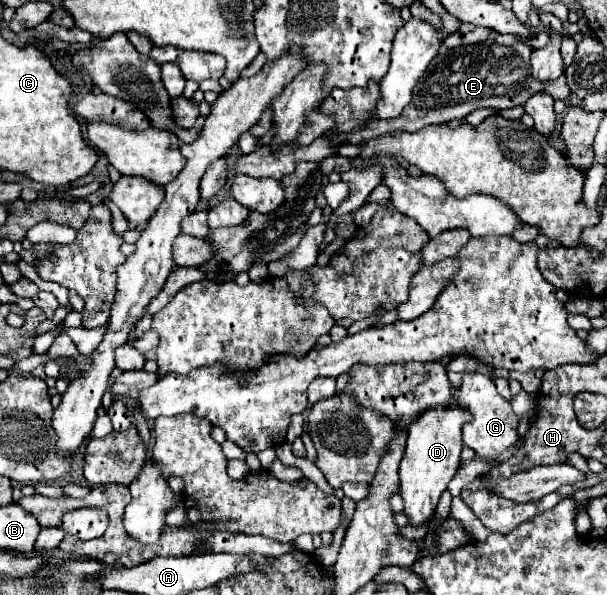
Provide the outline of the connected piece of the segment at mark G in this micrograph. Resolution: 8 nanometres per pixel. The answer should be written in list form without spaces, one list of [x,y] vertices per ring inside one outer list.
[[[465,373],[463,383],[457,391],[457,401],[459,401],[459,407],[471,413],[473,417],[473,421],[463,427],[463,443],[471,447],[479,457],[497,457],[501,451],[505,451],[519,439],[517,437],[519,419],[511,413],[509,401],[505,401],[497,393],[497,387],[491,377],[481,373]]]

